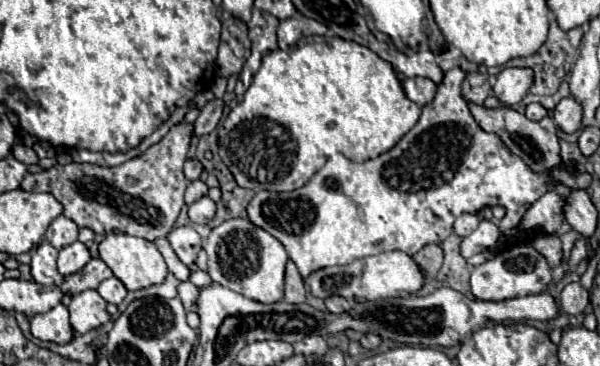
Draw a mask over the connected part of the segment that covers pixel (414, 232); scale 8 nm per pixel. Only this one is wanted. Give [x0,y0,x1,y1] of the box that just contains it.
[247,68,557,278]

